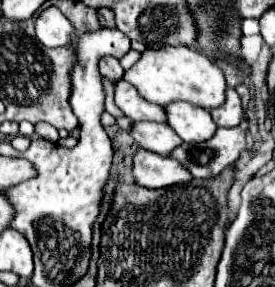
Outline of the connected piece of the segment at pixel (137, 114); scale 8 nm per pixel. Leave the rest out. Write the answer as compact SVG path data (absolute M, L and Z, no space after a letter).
M119 80L115 84L115 104L125 112L125 116L137 120L153 120L153 122L165 122L165 108L145 102L145 98L141 98L137 94L137 90L125 82Z

